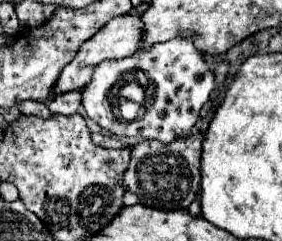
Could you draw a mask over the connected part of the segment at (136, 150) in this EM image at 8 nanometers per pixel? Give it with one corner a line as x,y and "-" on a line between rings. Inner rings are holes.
199,131
171,143
141,141
131,149
131,163
123,175
123,189
141,195
139,201
153,209
163,209
163,211
187,209
199,193
201,141
203,141
203,133

